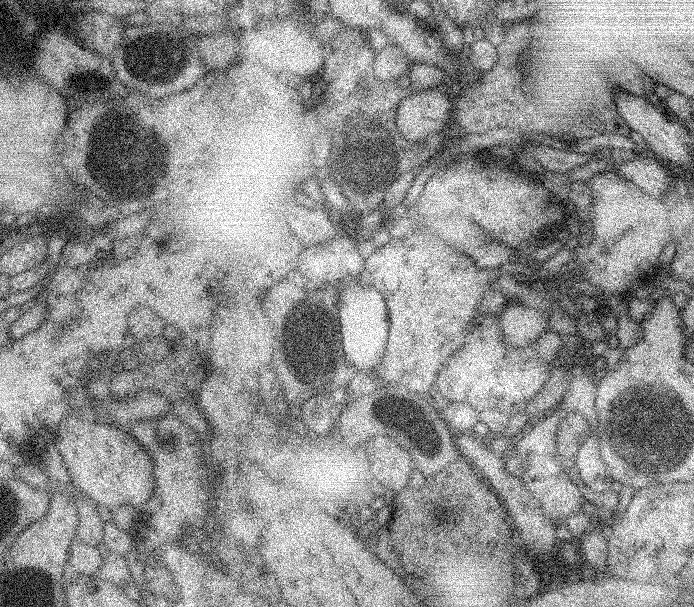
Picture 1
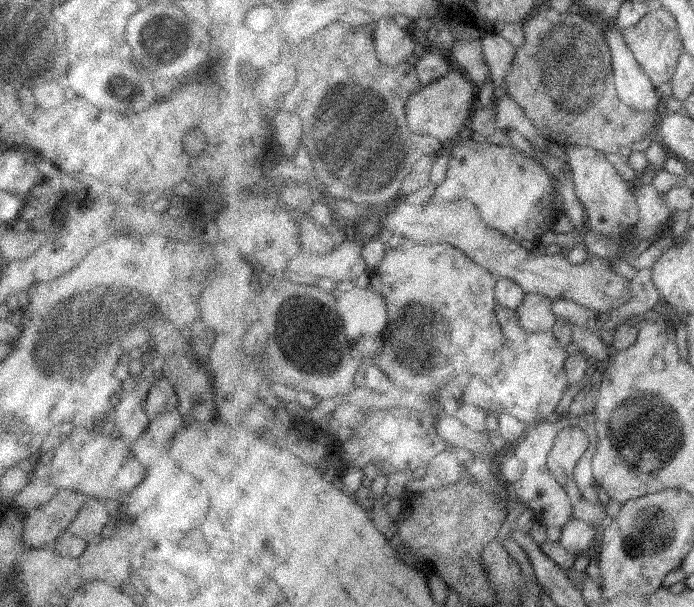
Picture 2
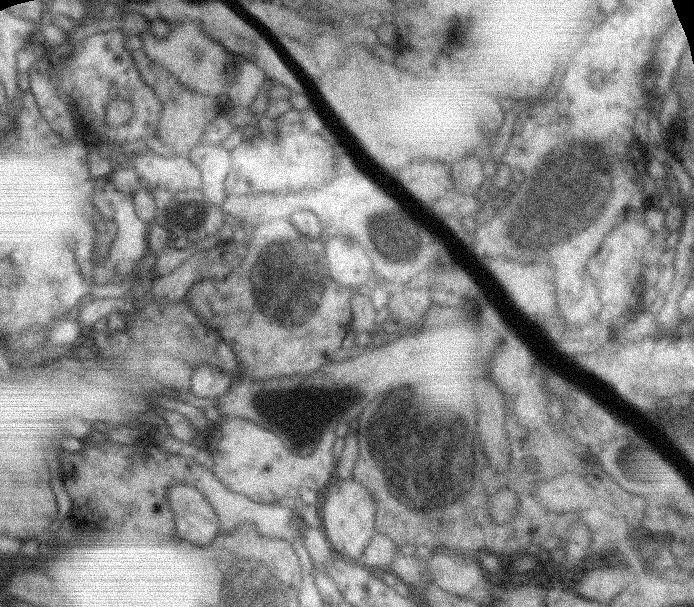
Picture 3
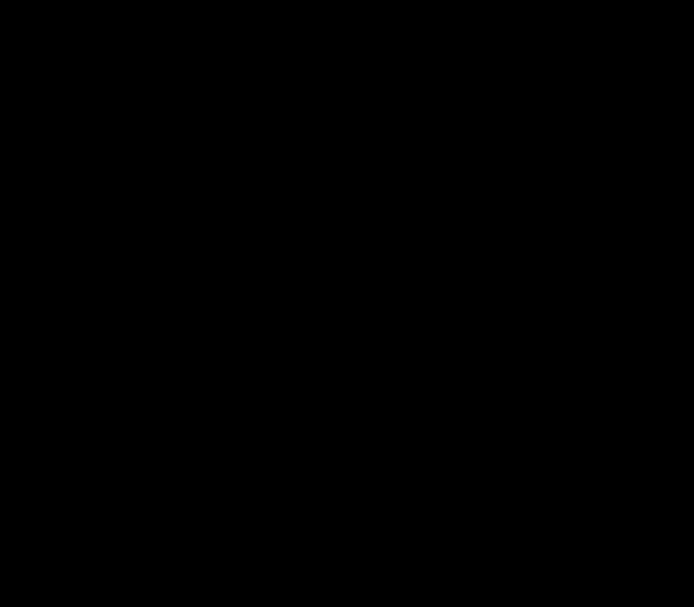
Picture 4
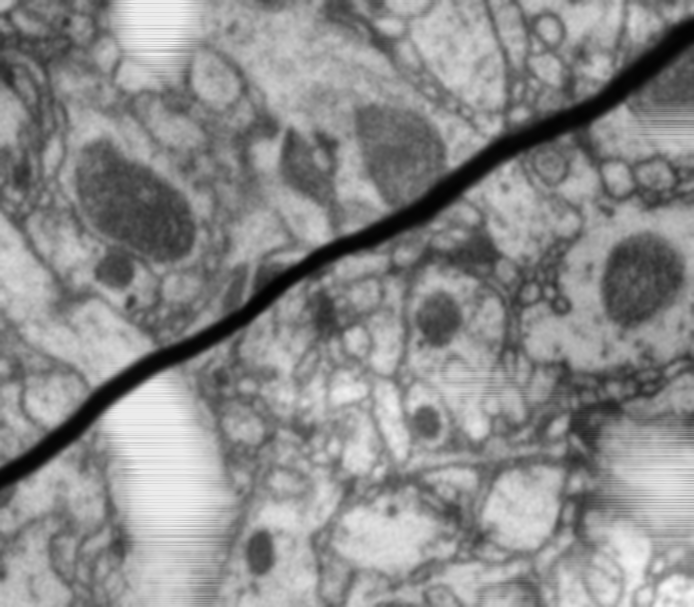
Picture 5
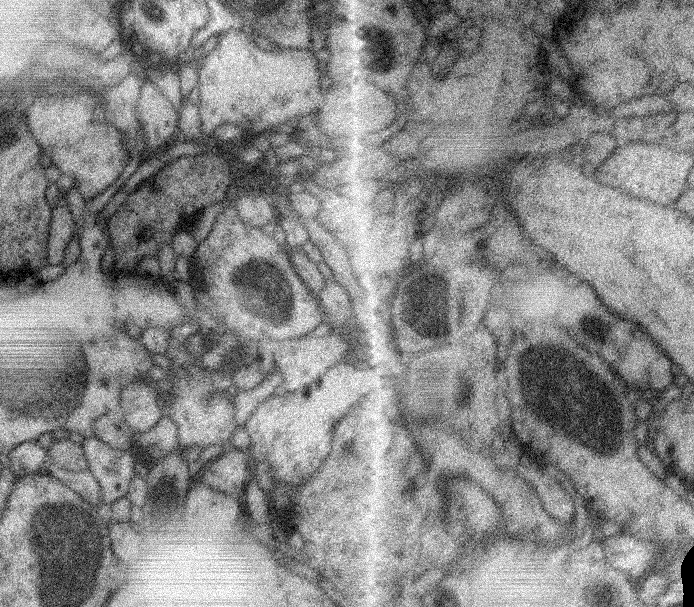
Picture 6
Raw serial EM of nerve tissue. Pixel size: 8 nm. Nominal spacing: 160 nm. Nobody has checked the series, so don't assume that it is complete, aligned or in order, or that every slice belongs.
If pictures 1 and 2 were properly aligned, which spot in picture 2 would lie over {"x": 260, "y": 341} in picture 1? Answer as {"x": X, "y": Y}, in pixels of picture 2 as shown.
{"x": 258, "y": 336}

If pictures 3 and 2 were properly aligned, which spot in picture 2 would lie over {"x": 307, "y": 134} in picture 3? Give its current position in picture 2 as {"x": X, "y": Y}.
{"x": 347, "y": 456}

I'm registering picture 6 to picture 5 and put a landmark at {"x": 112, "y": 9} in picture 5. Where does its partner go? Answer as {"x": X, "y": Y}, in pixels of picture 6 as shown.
{"x": 604, "y": 568}

